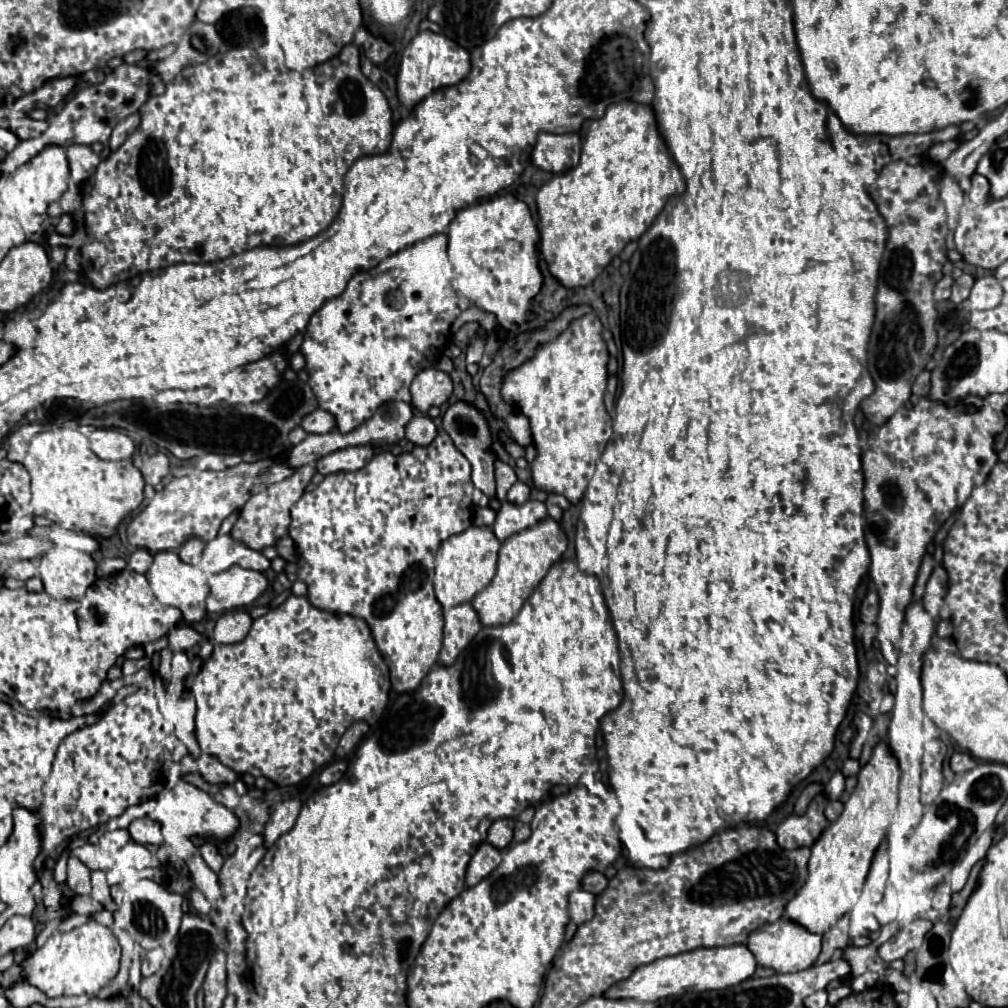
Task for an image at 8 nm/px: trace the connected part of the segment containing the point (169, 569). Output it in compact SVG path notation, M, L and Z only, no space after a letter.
M158 552L154 556L154 564L146 572L146 578L148 578L150 588L152 588L154 596L158 598L158 602L164 606L178 608L184 614L186 622L194 624L206 616L206 598L210 594L206 576L198 566L182 562L176 552Z

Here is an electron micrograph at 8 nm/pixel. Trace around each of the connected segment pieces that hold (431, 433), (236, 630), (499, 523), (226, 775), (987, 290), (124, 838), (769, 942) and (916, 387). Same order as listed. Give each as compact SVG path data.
M414 414L414 418L406 424L406 438L418 446L426 446L430 444L430 440L434 440L434 436L438 434L434 422L426 416L426 414Z
M232 610L218 618L212 634L214 644L236 644L246 638L250 632L252 618L244 610Z
M526 500L524 504L502 502L502 508L496 514L496 522L492 530L498 536L498 540L506 540L508 536L522 532L544 518L548 518L548 510L544 502L538 500Z
M200 754L198 758L188 758L190 762L190 772L198 772L206 782L222 786L222 784L232 784L234 780L238 780L240 776L226 768L216 756L212 754Z
M982 276L976 278L972 290L970 290L970 306L978 308L978 310L988 310L998 306L1002 300L1002 286L994 276Z
M114 830L114 832L108 832L108 834L104 834L102 838L110 840L112 846L124 846L124 844L130 840L130 836L128 836L126 830Z
M782 918L774 924L764 924L764 926L756 928L754 932L750 932L746 946L754 954L754 958L760 966L772 968L776 974L786 974L786 972L806 970L816 962L816 958L820 954L820 946L822 946L822 936L810 934L802 926Z
M924 370L924 372L918 374L918 378L912 384L912 392L916 396L920 396L920 392L922 392L922 396L926 396L930 392L930 372L928 370Z

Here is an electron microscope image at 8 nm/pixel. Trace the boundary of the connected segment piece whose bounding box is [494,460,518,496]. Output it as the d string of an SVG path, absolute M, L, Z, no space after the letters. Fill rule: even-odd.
M494 460L494 474L496 474L496 484L498 484L498 494L502 492L502 496L518 480L514 470L508 464L504 464L502 460Z

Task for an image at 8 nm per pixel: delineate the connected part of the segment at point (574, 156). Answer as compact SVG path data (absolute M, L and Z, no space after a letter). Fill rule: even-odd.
M540 132L532 150L532 162L546 172L562 174L578 164L580 148L580 134Z

